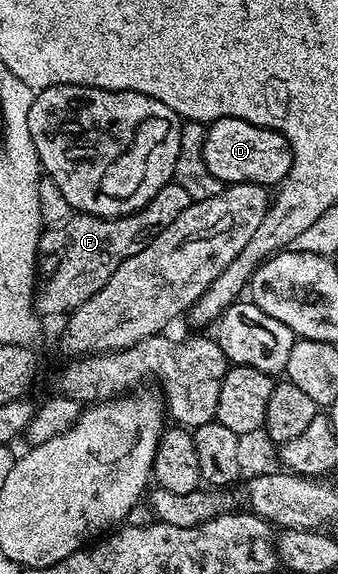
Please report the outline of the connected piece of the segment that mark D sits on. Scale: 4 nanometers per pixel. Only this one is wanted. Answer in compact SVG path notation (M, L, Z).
M221 118L220 120L210 121L207 124L205 166L209 166L209 174L213 174L213 178L217 178L225 186L228 184L278 186L295 168L295 163L293 162L293 154L291 153L289 142L279 132L275 132L271 128L253 126L241 118Z

